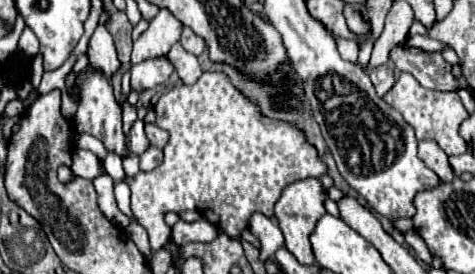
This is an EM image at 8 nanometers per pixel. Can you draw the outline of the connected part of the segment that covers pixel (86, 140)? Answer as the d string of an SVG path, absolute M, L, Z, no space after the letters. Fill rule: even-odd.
M81 134L79 140L77 140L77 146L79 146L79 148L85 148L85 150L91 150L91 152L97 154L99 158L107 156L107 150L105 150L105 146L101 144L101 140L97 140L97 138L91 136L91 134Z

